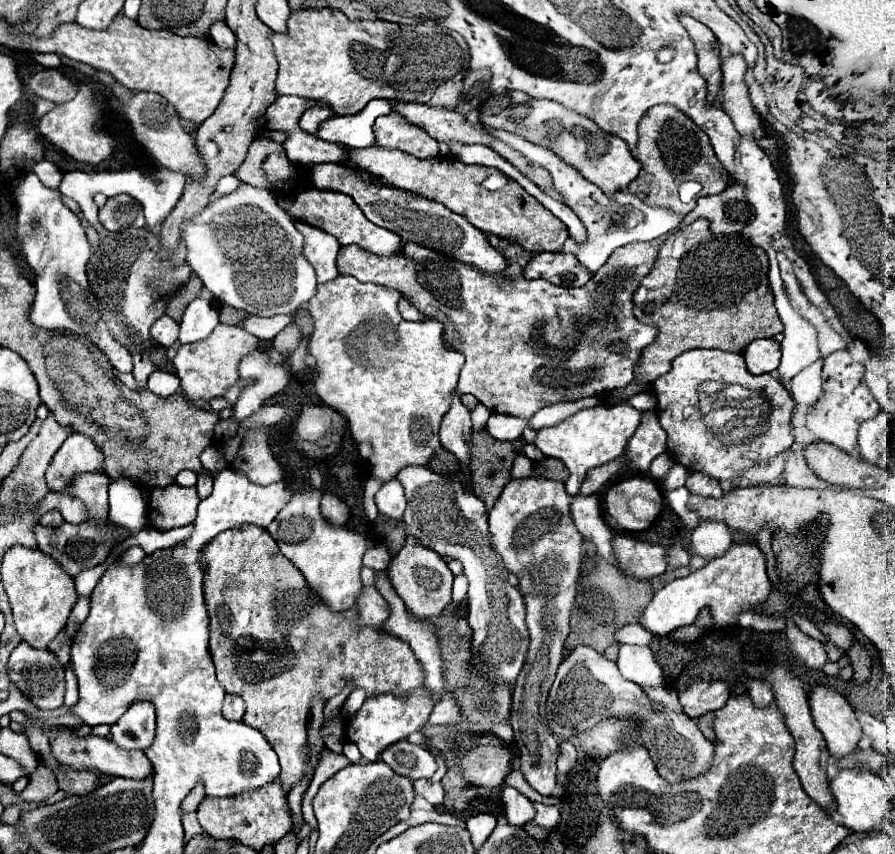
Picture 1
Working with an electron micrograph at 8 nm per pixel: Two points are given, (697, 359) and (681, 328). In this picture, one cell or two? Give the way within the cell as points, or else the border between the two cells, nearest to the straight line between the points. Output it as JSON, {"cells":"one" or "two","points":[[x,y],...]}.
{"cells":"two","points":[[651,387],[657,378],[664,376],[671,370],[673,360],[683,354],[683,352],[694,349],[719,349],[725,352],[743,353]]}

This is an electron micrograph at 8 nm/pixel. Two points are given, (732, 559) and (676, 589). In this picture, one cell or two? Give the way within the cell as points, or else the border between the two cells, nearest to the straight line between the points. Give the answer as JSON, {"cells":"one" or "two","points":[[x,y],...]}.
{"cells":"one","points":[[700,574]]}

